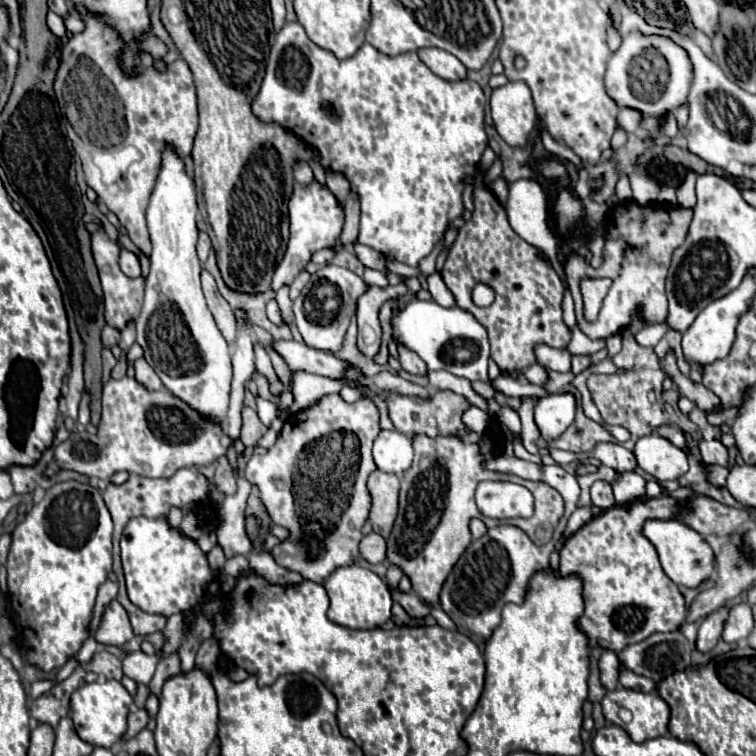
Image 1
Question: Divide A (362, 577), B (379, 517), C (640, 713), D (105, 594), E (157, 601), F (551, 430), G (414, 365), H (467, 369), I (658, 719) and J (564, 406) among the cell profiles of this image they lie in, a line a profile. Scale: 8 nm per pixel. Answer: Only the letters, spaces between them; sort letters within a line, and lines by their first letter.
A
B
C I
D
E
F J
G
H

